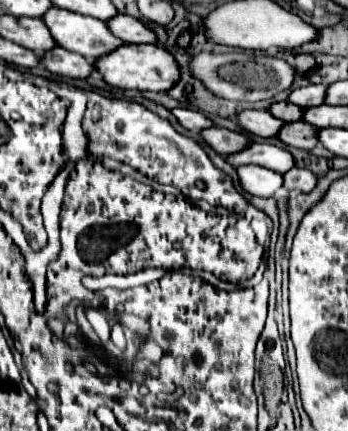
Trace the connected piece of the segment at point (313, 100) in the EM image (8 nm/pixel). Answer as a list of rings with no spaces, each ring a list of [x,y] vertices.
[[[304,86],[304,88],[294,88],[290,92],[290,102],[294,102],[296,106],[320,106],[324,102],[324,92],[326,92],[326,86]]]

